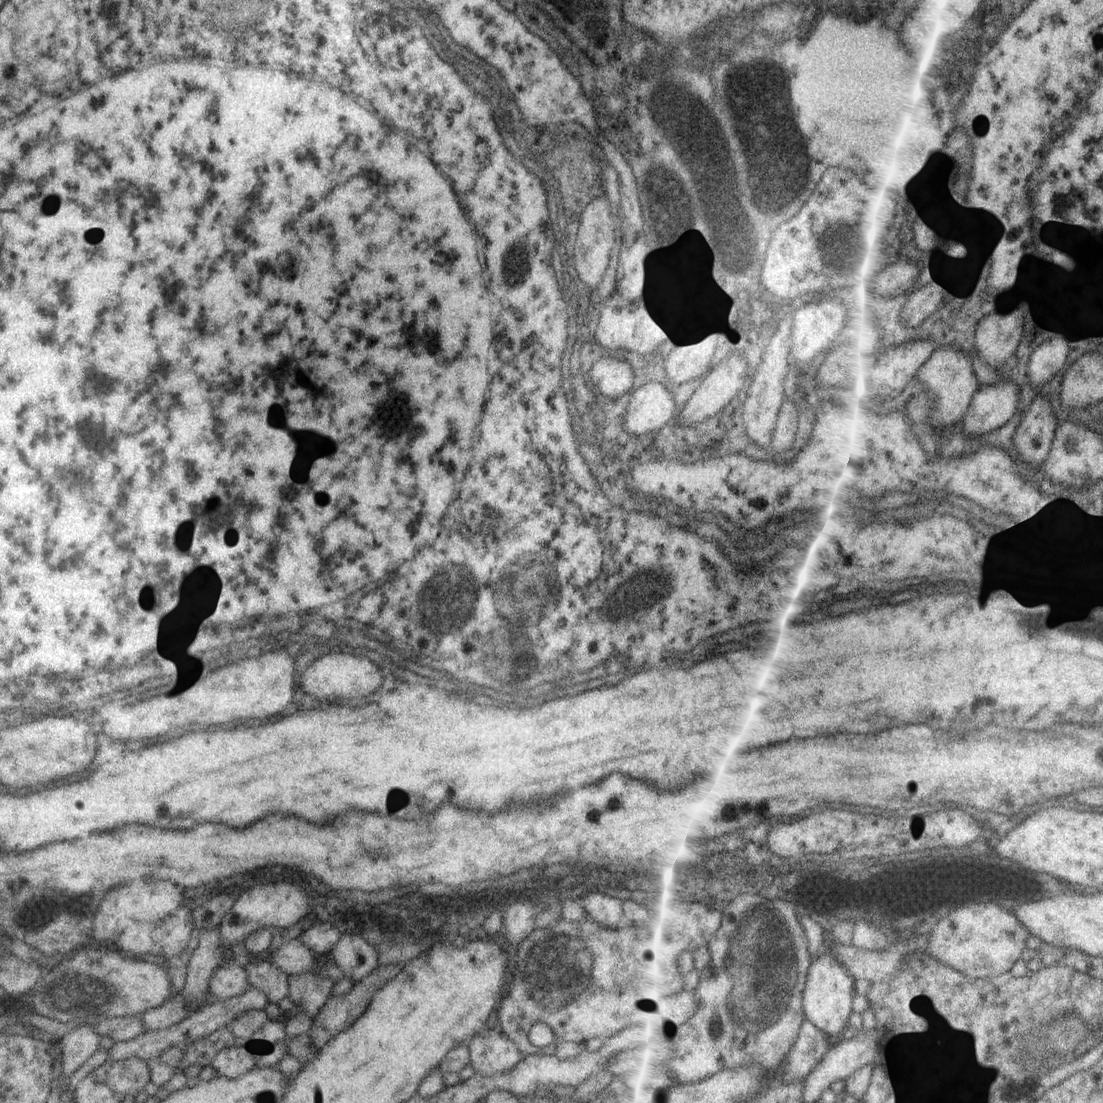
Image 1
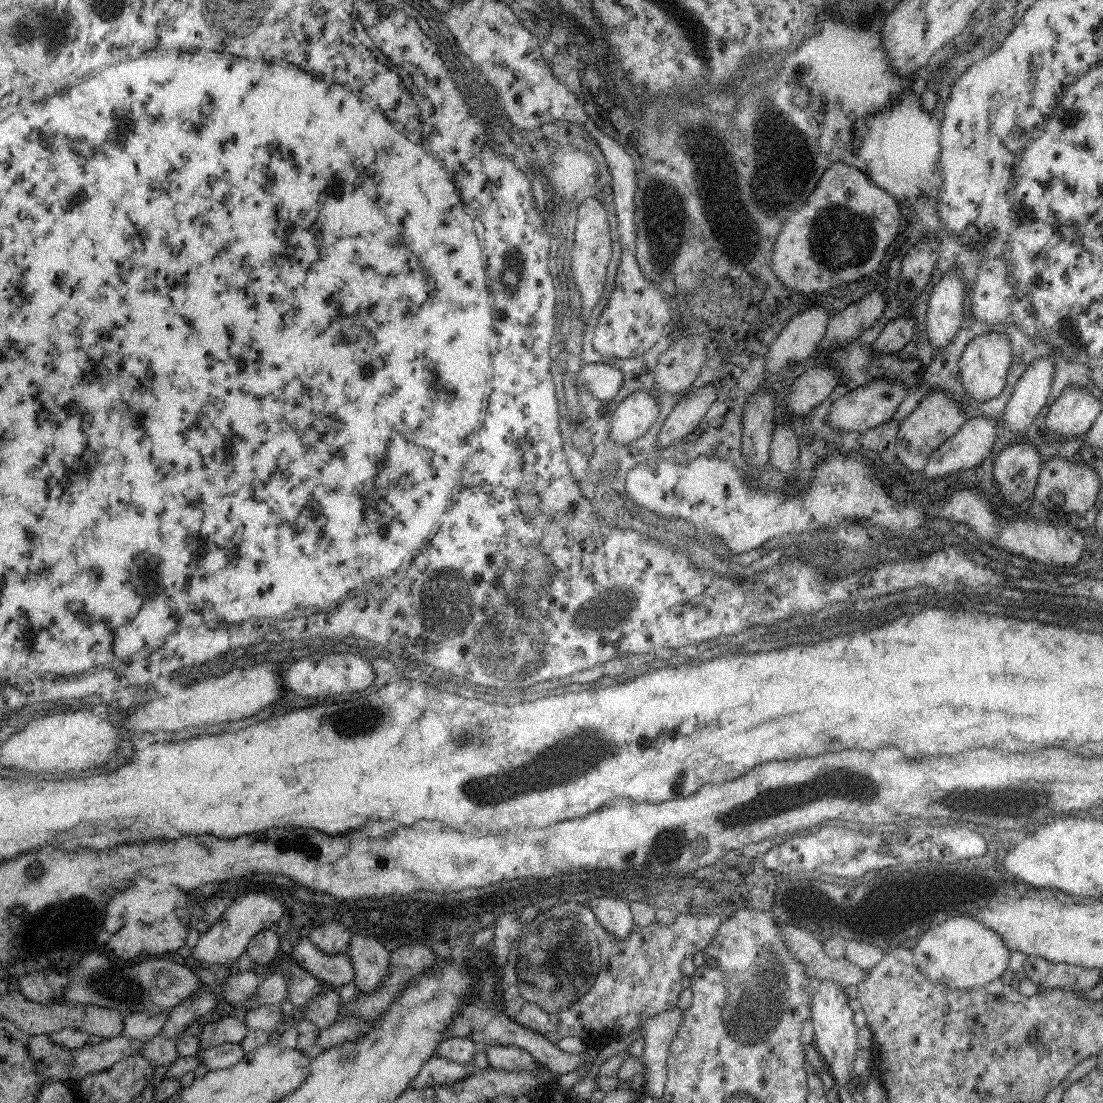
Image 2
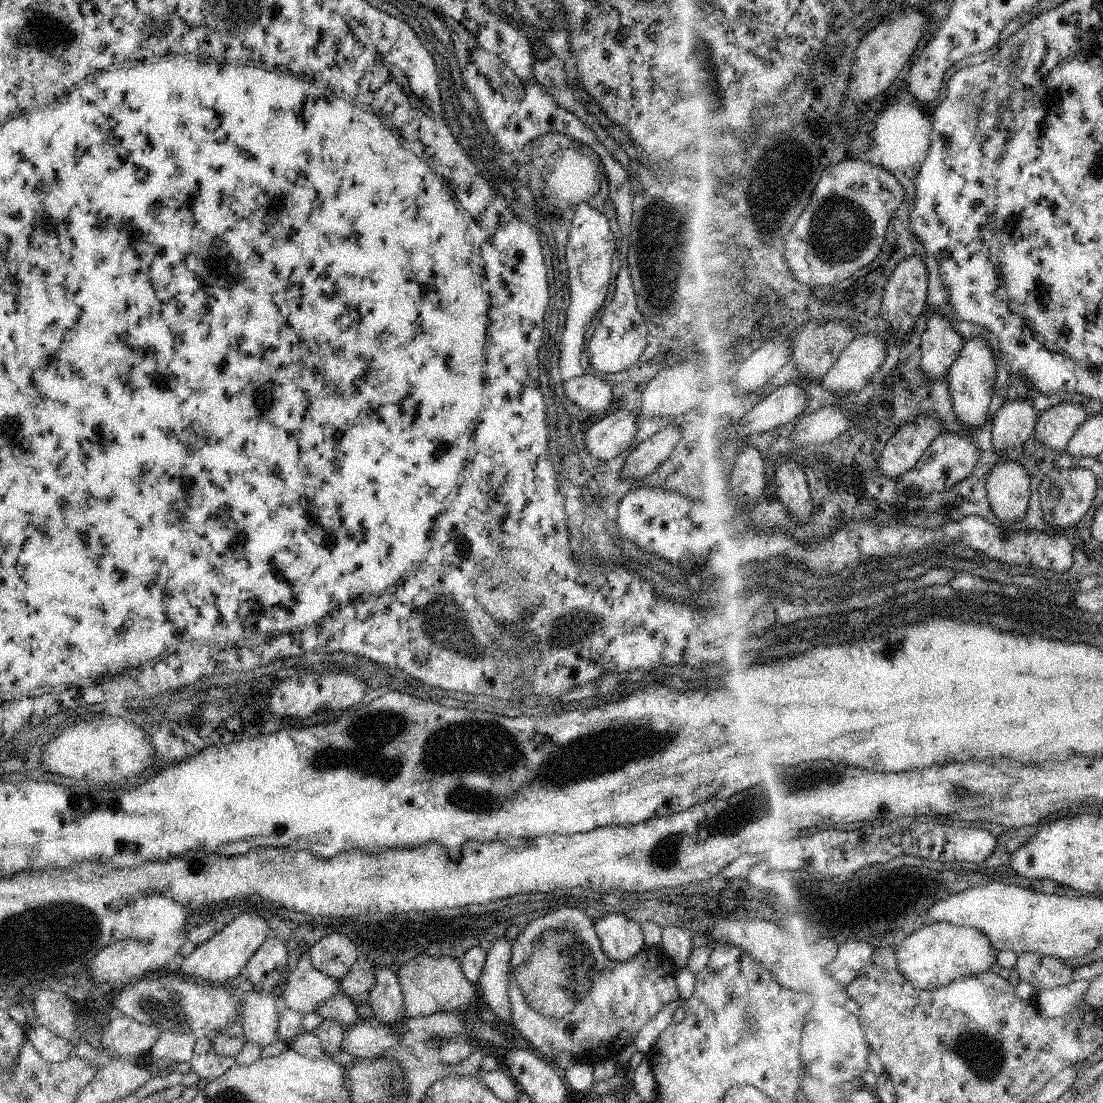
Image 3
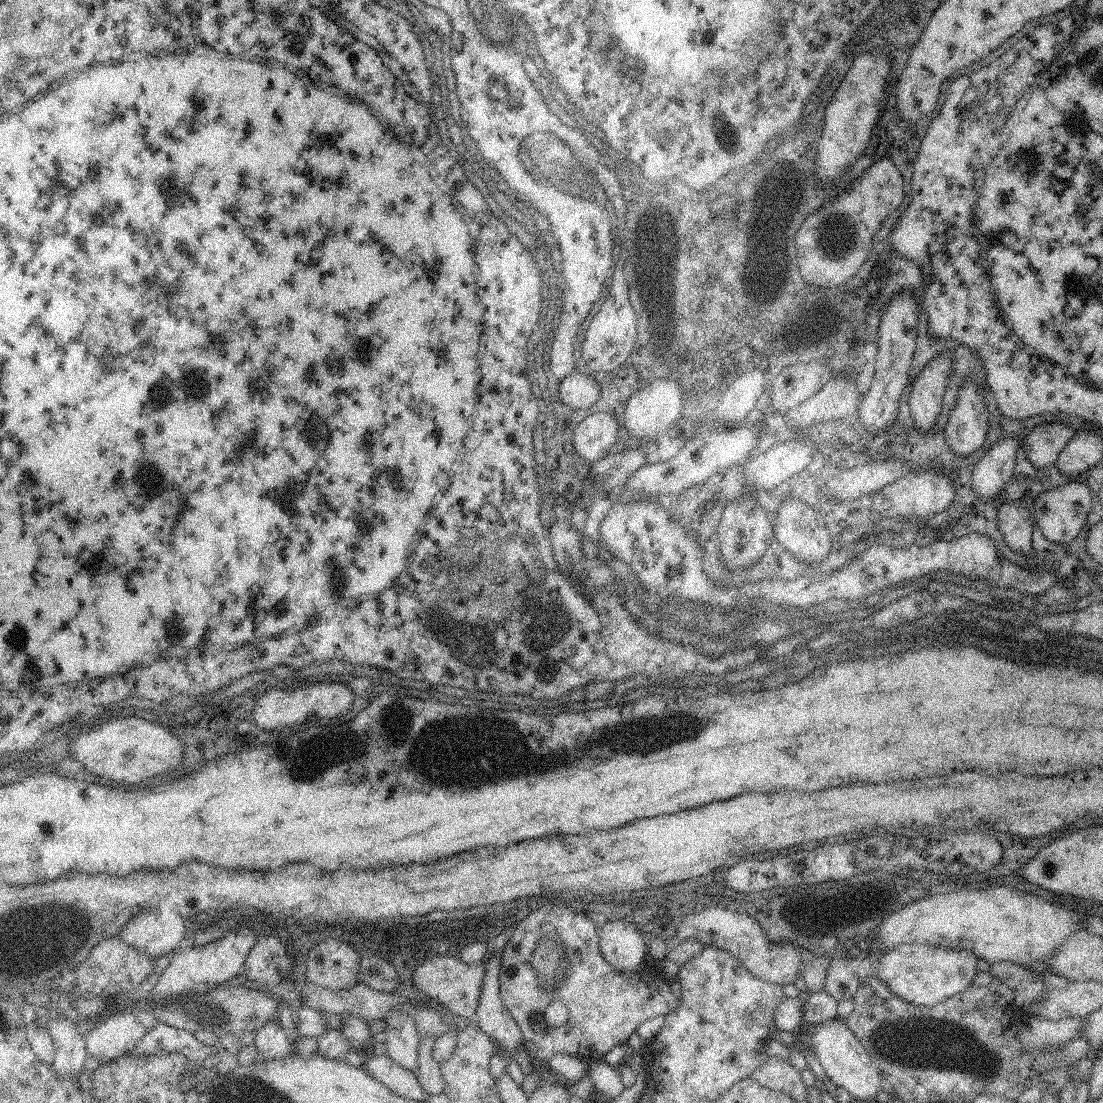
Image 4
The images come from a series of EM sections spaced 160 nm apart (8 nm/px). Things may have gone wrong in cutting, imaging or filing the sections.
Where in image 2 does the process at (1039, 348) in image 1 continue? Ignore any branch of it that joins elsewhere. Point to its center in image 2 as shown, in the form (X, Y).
(1031, 390)

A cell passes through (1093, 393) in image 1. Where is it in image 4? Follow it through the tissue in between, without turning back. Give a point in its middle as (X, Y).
(1043, 444)

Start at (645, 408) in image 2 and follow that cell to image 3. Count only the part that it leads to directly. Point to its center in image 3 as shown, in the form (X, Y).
(613, 433)

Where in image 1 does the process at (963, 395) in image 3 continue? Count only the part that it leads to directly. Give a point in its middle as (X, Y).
(996, 337)

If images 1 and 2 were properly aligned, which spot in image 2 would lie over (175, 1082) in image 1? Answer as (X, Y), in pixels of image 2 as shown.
(177, 1074)

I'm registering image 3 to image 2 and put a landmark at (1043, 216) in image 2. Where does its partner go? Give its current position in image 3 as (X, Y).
(1042, 210)

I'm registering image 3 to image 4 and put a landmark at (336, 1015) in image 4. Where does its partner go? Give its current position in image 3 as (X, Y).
(337, 1021)

